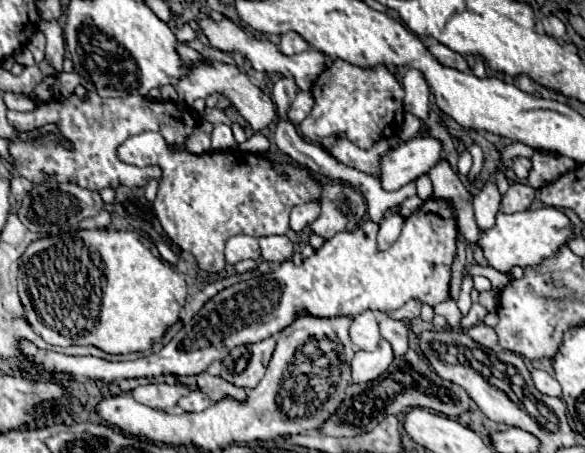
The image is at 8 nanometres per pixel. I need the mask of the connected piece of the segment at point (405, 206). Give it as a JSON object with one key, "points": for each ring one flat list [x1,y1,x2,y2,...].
{"points":[[411,196,411,198,407,198,401,206,399,206,399,212,401,212,401,216,411,216,411,212,415,212,415,208,419,208,423,204,423,200,419,200,419,196]]}

